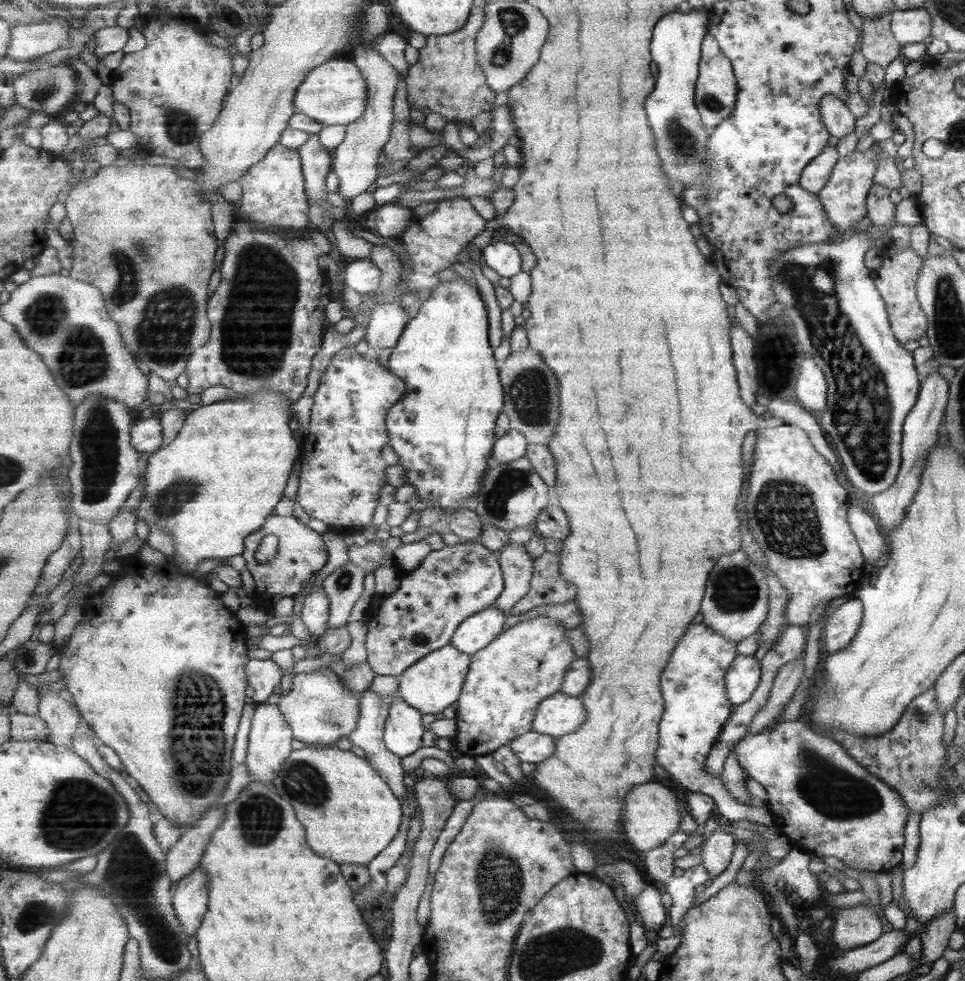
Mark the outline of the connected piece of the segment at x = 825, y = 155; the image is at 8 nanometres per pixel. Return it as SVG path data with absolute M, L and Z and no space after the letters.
M826 146L818 157L814 158L802 170L799 185L807 192L817 195L819 190L826 185L831 171L838 161L839 153L836 148Z

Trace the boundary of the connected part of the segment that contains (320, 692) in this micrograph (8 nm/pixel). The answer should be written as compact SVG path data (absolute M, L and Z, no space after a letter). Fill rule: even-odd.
M330 667L310 674L292 674L293 689L279 702L282 714L292 724L298 740L308 744L336 747L338 740L350 736L362 716L362 694L345 686L343 679Z

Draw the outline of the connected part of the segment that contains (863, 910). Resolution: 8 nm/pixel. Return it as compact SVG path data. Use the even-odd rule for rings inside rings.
M866 906L836 909L832 916L832 941L845 950L874 942L884 932L880 918Z

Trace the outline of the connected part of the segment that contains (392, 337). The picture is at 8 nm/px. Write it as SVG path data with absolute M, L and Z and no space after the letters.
M402 301L378 303L374 307L366 339L369 346L395 349L410 324L410 312Z

